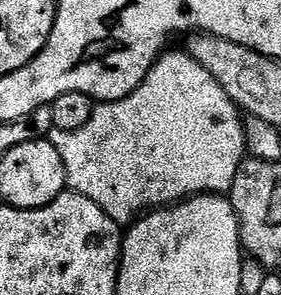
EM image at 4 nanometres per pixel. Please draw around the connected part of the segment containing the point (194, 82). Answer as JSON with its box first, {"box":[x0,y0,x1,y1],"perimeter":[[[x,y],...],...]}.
{"box":[48,52,247,224],"perimeter":[[[185,52],[170,53],[163,53],[162,57],[154,63],[154,67],[148,72],[146,79],[131,94],[115,102],[103,102],[95,105],[92,120],[88,120],[88,124],[84,124],[84,128],[80,128],[76,132],[53,129],[48,135],[48,140],[54,145],[56,152],[60,152],[60,160],[64,160],[67,187],[73,193],[88,196],[88,200],[92,200],[92,204],[100,204],[100,208],[104,208],[104,212],[108,216],[112,216],[112,220],[119,224],[133,223],[139,216],[145,215],[155,208],[165,208],[195,196],[225,195],[230,189],[232,180],[236,180],[236,172],[247,157],[244,118],[238,107],[234,105],[233,100],[228,96],[228,92],[224,92],[224,88],[220,88],[220,84],[216,84],[216,80],[212,80],[211,74],[205,68],[200,68],[200,64],[196,64],[196,60],[192,60],[189,54]]]}

